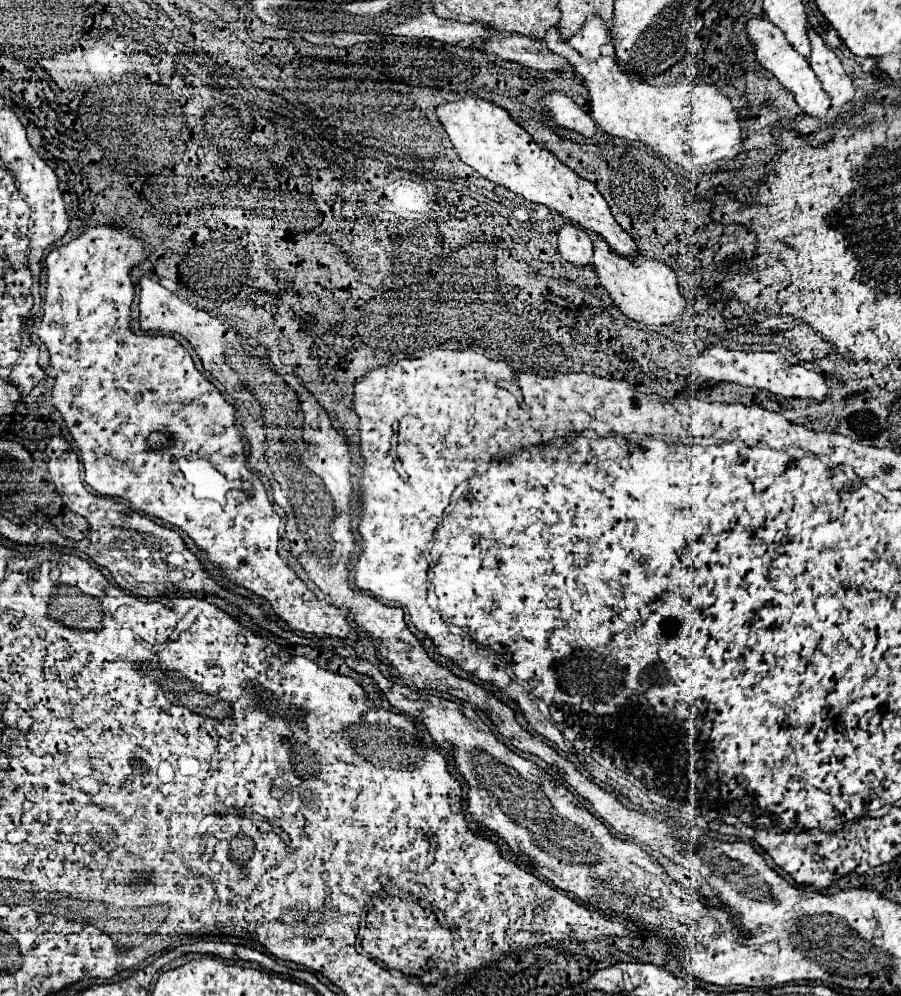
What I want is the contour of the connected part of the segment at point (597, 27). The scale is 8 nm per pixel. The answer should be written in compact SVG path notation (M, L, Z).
M589 17L585 27L567 41L583 59L597 61L601 57L601 45L609 43L609 27L599 17Z

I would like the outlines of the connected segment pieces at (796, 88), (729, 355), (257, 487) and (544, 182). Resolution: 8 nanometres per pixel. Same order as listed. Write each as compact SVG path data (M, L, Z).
M761 17L761 19L751 19L751 21L747 23L747 33L749 33L749 39L751 39L753 45L755 45L757 61L759 61L767 71L771 71L787 91L791 91L791 93L795 95L795 101L797 101L797 105L803 109L803 113L807 113L807 115L811 115L811 117L817 117L817 119L825 117L827 111L829 111L829 107L831 107L831 99L829 99L827 93L823 91L821 81L815 77L815 73L813 73L809 61L807 61L805 57L801 57L801 55L787 43L785 35L783 35L771 21L767 21L765 17Z
M711 345L707 351L703 351L695 359L695 367L701 377L713 379L713 381L725 381L725 383L737 383L743 387L757 387L771 391L773 395L781 395L787 399L803 397L803 399L815 399L825 401L829 397L829 385L825 383L825 377L821 373L809 371L801 365L789 365L781 353L743 353L743 351L727 351L721 345Z
M109 225L87 227L77 239L49 251L49 255L45 257L45 267L49 267L49 273L47 273L47 289L45 289L45 303L43 303L43 319L41 319L41 325L37 329L37 335L47 345L49 355L51 355L51 367L57 371L55 387L53 387L53 405L55 405L55 409L59 409L59 413L63 415L73 439L77 441L78 452L83 459L83 465L85 465L87 485L91 485L99 495L105 495L105 497L111 497L111 499L115 499L115 497L125 499L131 505L135 505L141 513L145 513L149 517L159 517L163 521L183 529L199 549L207 551L207 559L223 573L223 577L227 581L231 581L239 587L245 587L247 591L251 591L257 597L263 597L271 605L271 609L291 629L301 631L301 633L311 633L311 635L337 637L337 639L359 639L359 631L353 629L347 621L347 611L333 607L327 601L317 599L315 593L311 593L307 589L307 585L295 575L295 571L291 571L283 563L283 559L277 555L279 521L281 519L271 509L271 503L267 499L267 493L265 493L261 479L255 473L251 473L249 467L247 467L245 445L243 445L241 433L235 425L235 419L237 419L235 407L231 403L227 403L223 399L223 395L219 393L219 389L197 371L189 351L177 339L173 339L169 335L150 336L131 331L131 327L129 327L129 305L133 303L133 297L135 297L135 287L133 287L133 281L131 281L131 269L141 265L147 257L149 257L149 251L145 249L143 239L135 237L127 229L117 229L117 227L109 227Z
M471 97L467 101L453 101L437 107L437 117L445 131L451 137L451 143L459 151L459 157L463 163L479 171L485 179L507 187L509 191L525 197L527 201L533 201L537 205L545 205L551 211L557 211L561 217L569 219L581 229L593 231L601 239L605 239L613 253L621 257L635 257L639 253L635 241L615 223L607 201L597 191L597 187L581 177L577 173L565 169L553 153L547 149L541 149L529 133L519 127L505 109L495 107L493 103Z

